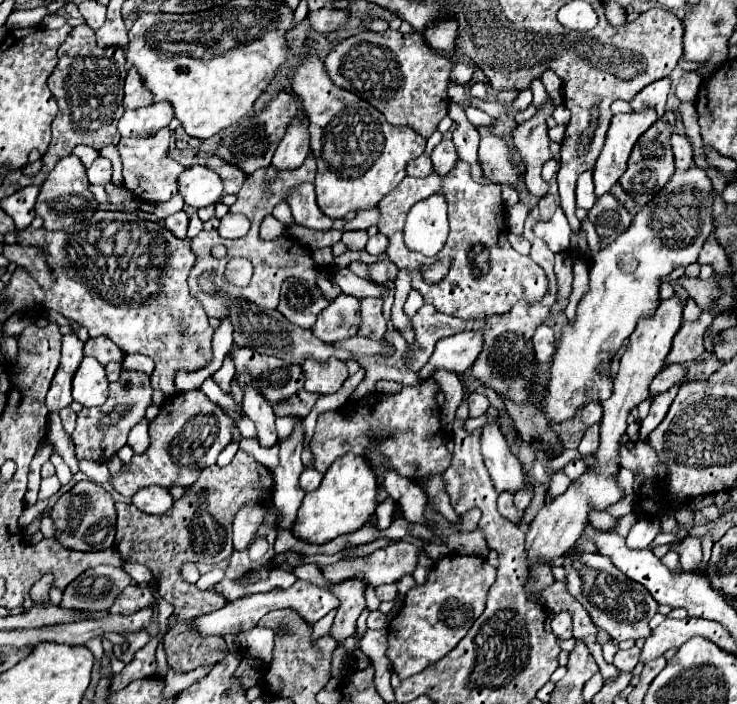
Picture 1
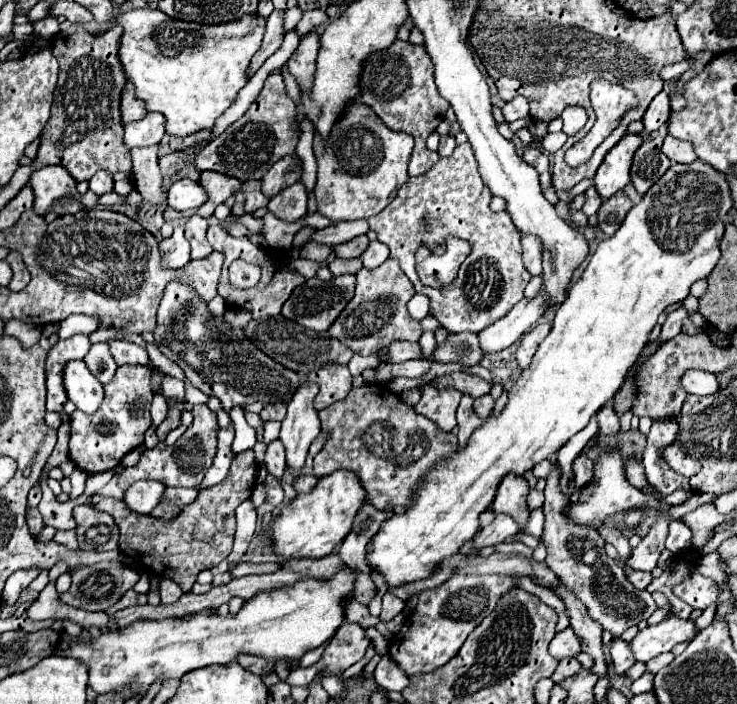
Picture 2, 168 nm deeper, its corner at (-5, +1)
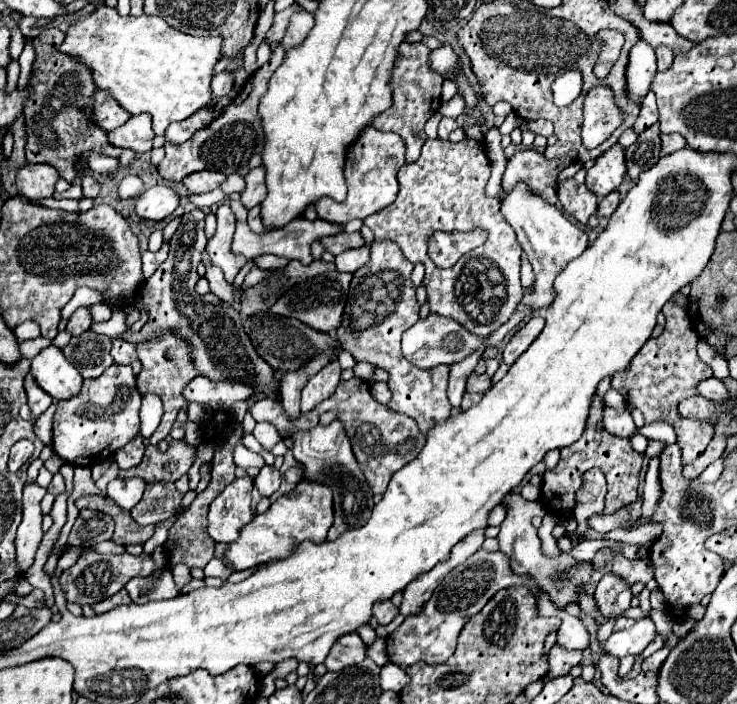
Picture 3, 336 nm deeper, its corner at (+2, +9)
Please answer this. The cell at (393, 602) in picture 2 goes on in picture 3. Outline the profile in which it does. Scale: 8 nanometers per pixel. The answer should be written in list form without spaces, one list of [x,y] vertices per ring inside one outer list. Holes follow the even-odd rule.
[[[385,601],[385,603],[377,603],[375,609],[373,609],[373,615],[377,619],[379,625],[387,625],[391,623],[395,617],[397,617],[397,607],[391,603],[391,601]]]

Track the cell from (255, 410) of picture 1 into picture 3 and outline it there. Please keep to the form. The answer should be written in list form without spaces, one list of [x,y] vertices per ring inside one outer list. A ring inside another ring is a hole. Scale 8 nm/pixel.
[[[265,465],[259,475],[255,477],[255,487],[259,489],[261,497],[271,497],[281,485],[281,473],[275,467]]]

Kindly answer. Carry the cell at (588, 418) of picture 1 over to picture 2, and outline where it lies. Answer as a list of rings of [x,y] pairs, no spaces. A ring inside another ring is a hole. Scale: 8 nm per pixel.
[[[606,403],[596,413],[596,419],[598,419],[598,431],[602,435],[616,435],[620,431],[620,421],[618,421],[618,415],[614,413],[614,409],[612,409],[612,403]]]

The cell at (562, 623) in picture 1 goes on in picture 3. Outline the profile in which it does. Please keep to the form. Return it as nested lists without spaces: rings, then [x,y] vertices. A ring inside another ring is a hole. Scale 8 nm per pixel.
[[[555,645],[549,653],[549,669],[547,669],[547,675],[543,677],[543,681],[551,681],[557,677],[569,675],[571,667],[581,663],[581,657],[583,657],[581,651],[567,651],[567,649],[561,649],[559,645]]]

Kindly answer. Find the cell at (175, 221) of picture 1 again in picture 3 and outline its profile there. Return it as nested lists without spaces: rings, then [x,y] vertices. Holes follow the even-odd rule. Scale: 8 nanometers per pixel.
[[[165,243],[157,253],[149,253],[145,251],[143,253],[143,277],[151,277],[155,273],[155,269],[167,259],[167,251],[169,251],[169,245]]]

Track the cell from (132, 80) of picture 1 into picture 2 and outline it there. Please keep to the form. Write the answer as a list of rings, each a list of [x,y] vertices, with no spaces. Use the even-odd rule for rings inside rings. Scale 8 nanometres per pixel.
[[[126,85],[122,91],[122,121],[130,123],[130,121],[138,121],[146,115],[146,105],[142,105],[142,101],[138,101],[138,97],[134,97],[134,85]]]

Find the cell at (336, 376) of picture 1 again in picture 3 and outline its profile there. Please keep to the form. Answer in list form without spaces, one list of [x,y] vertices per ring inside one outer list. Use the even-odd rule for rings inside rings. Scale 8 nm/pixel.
[[[331,361],[317,375],[313,375],[301,393],[301,413],[311,411],[317,403],[331,397],[339,379],[341,379],[339,361]]]

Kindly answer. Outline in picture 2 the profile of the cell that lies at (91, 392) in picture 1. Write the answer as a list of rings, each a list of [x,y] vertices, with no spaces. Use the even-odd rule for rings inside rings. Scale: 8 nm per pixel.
[[[70,361],[64,367],[64,387],[68,399],[88,415],[98,411],[98,405],[102,405],[104,385],[90,373],[90,369],[86,369],[84,361]]]

